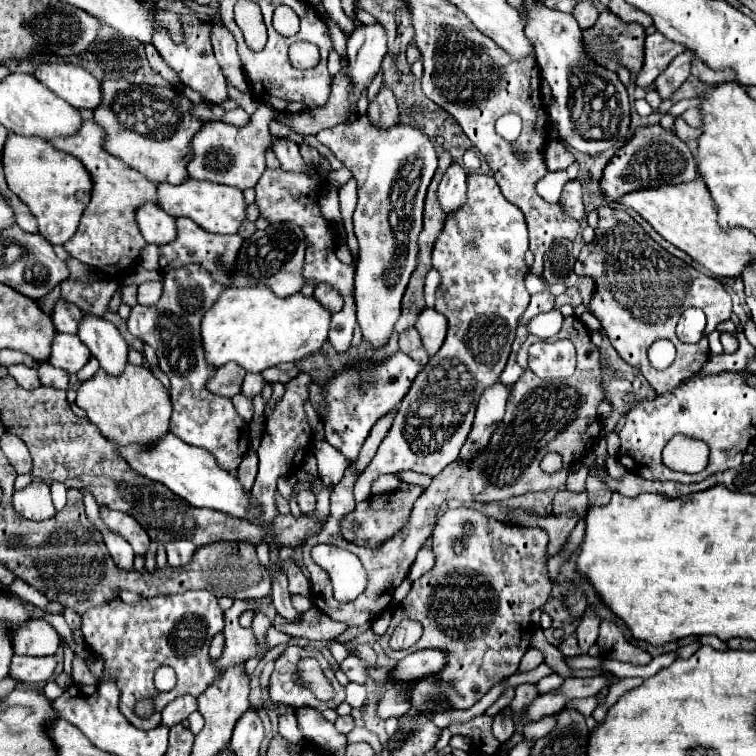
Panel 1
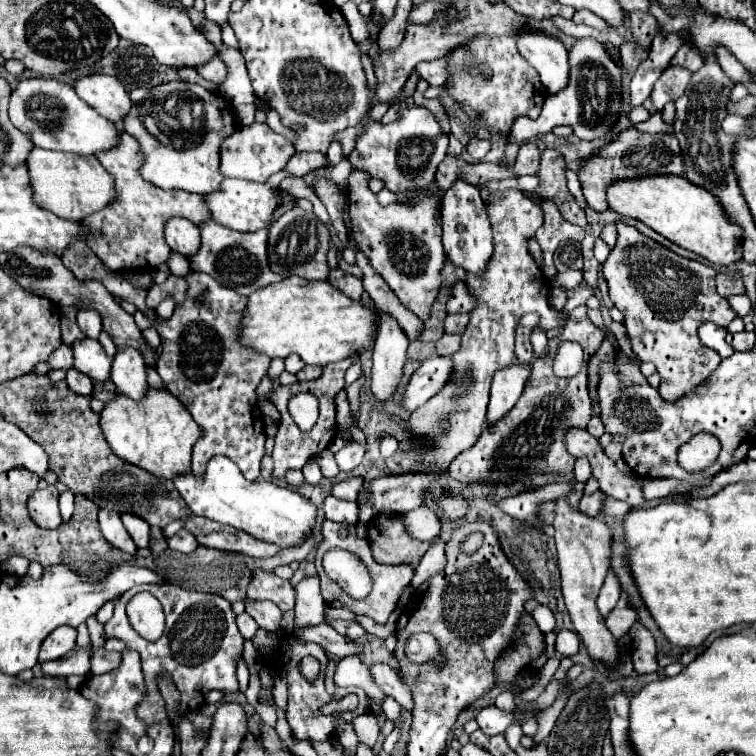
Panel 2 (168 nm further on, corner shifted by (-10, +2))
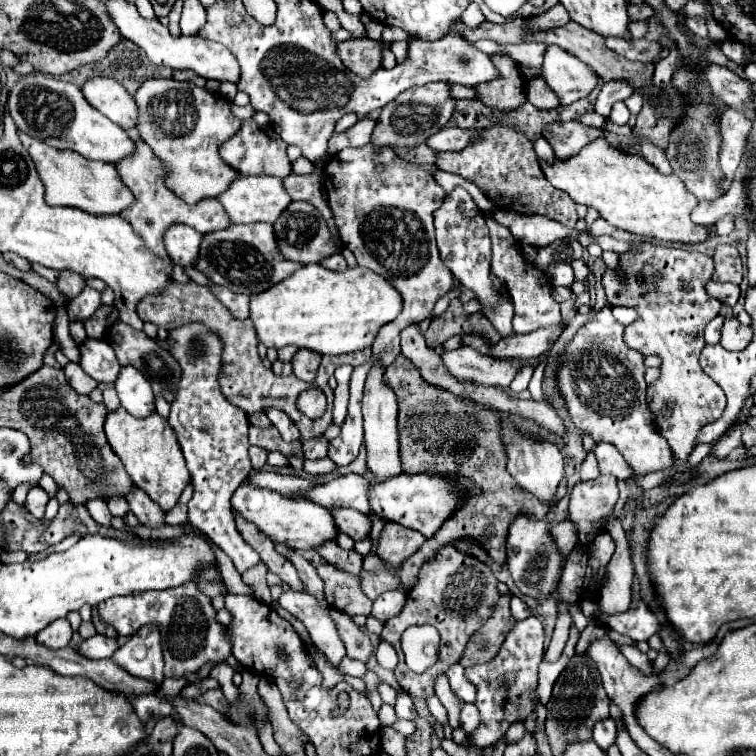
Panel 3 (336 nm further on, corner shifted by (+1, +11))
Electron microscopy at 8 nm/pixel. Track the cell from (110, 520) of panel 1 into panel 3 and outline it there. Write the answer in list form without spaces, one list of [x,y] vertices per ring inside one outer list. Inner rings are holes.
[[[113,497],[113,499],[109,499],[109,511],[111,511],[113,517],[123,519],[129,513],[129,505],[127,505],[127,501],[123,497]]]

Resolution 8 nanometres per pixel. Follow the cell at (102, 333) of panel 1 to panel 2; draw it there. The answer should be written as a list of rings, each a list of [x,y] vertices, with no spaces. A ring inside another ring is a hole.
[[[126,348],[116,352],[114,366],[112,366],[112,382],[116,390],[132,400],[142,400],[148,394],[150,386],[146,382],[146,364],[138,350]]]

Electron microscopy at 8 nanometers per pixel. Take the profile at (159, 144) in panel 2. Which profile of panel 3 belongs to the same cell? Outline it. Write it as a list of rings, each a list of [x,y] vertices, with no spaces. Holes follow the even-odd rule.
[[[147,79],[133,95],[139,117],[137,131],[141,139],[153,149],[153,155],[163,163],[167,175],[165,185],[183,197],[189,205],[201,201],[201,197],[217,197],[223,193],[237,173],[221,161],[217,147],[237,133],[241,121],[231,113],[231,103],[215,93],[209,93],[205,87],[197,87],[191,81],[175,79]],[[177,103],[179,113],[175,121],[169,121],[165,115],[167,105]]]

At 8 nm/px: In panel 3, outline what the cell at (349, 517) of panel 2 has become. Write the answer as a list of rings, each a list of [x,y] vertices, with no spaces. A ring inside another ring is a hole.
[[[333,507],[329,511],[333,513],[333,519],[335,519],[337,527],[341,531],[345,531],[347,535],[351,535],[355,541],[369,535],[371,521],[361,511],[357,511],[357,509],[341,509],[341,507]]]

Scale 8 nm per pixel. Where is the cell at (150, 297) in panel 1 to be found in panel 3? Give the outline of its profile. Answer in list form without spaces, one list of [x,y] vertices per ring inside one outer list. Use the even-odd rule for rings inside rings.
[[[169,281],[167,287],[161,293],[153,293],[147,295],[139,301],[137,305],[137,313],[141,317],[141,321],[151,321],[157,323],[165,329],[175,329],[177,325],[185,325],[185,321],[205,321],[205,325],[209,325],[215,333],[219,333],[219,337],[225,341],[225,349],[223,349],[223,371],[221,371],[221,391],[225,393],[225,397],[229,401],[233,401],[233,405],[245,409],[245,413],[255,413],[255,411],[263,411],[267,407],[275,407],[281,409],[289,415],[289,419],[297,425],[301,439],[311,439],[311,437],[319,437],[325,433],[325,429],[331,423],[331,415],[333,415],[333,389],[329,389],[327,381],[333,375],[333,371],[339,365],[351,363],[353,367],[363,365],[365,361],[371,359],[371,347],[355,351],[355,353],[345,353],[345,355],[325,355],[321,361],[321,367],[317,371],[317,377],[313,383],[305,383],[301,379],[297,379],[295,375],[289,377],[277,377],[273,375],[271,369],[267,369],[259,355],[257,355],[257,335],[253,333],[253,323],[239,321],[235,317],[231,317],[231,313],[213,297],[213,293],[209,293],[209,287],[197,285],[193,281],[189,283],[177,283],[177,281]],[[309,387],[319,387],[325,395],[327,395],[327,411],[323,413],[323,417],[319,419],[309,419],[307,415],[303,415],[297,409],[297,397],[301,391],[309,389]]]

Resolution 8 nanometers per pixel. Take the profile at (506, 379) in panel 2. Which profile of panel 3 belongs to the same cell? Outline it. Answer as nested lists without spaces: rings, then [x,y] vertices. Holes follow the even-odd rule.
[[[563,323],[543,327],[527,335],[505,337],[491,347],[489,355],[495,359],[535,359],[549,347],[549,341],[555,341],[561,335],[561,325]]]

